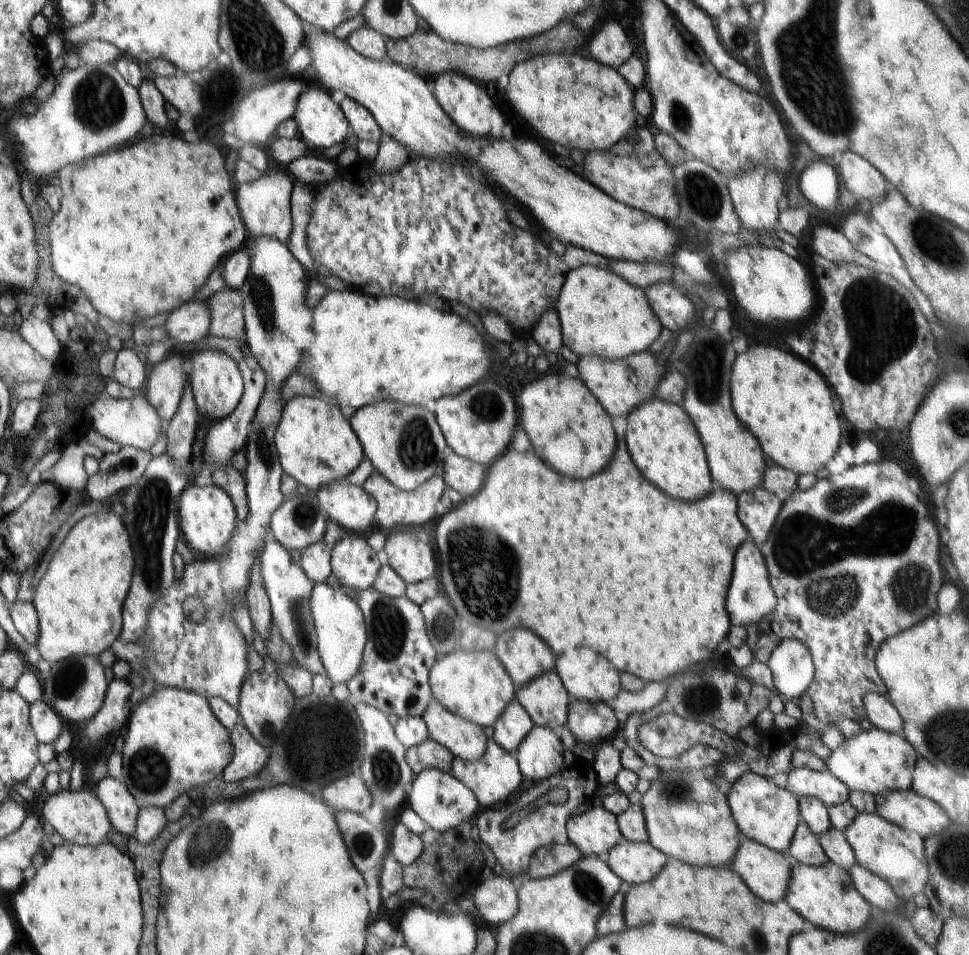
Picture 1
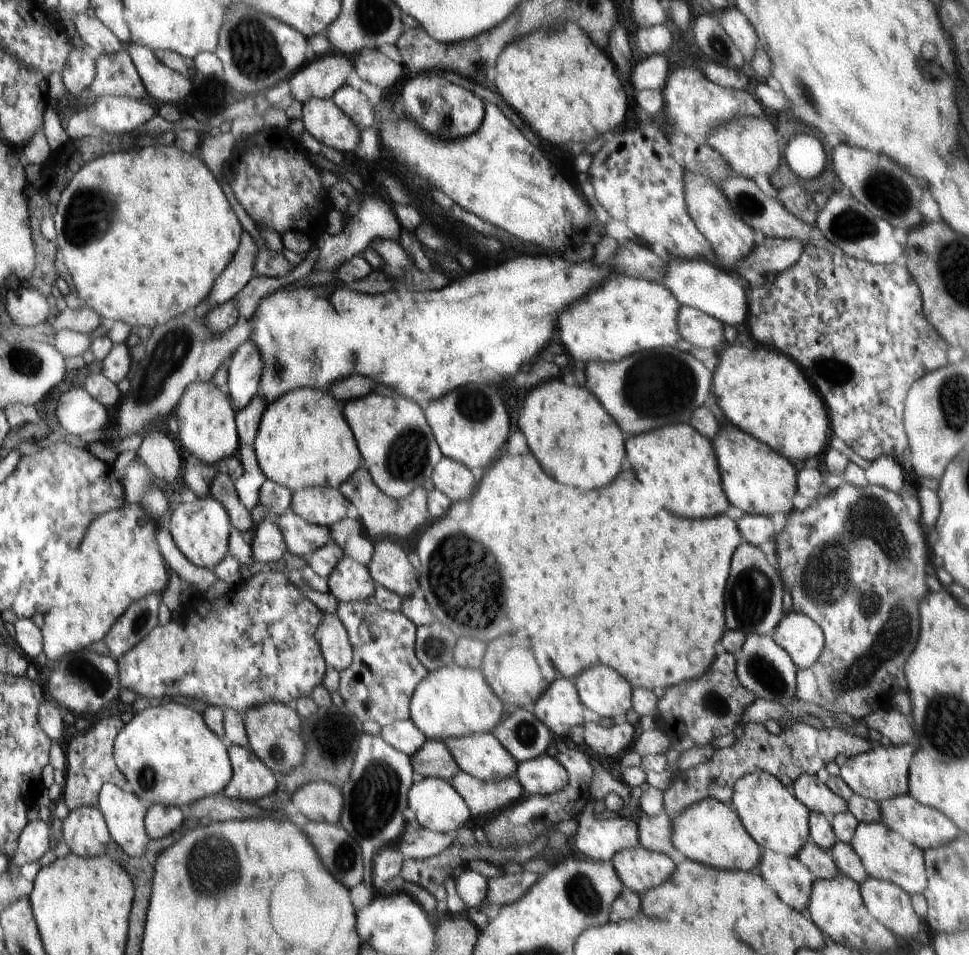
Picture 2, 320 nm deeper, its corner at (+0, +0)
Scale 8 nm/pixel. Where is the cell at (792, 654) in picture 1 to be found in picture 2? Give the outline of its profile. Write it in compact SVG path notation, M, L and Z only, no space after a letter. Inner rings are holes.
M794 608L785 613L772 636L799 669L810 668L822 652L825 638L820 625Z

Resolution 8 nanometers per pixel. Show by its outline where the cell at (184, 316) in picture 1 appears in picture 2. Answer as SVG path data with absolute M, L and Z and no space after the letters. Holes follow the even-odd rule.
M244 230L240 250L229 266L225 268L224 274L213 284L212 295L207 300L211 304L211 308L234 299L248 284L248 281L256 274L254 265L258 250L256 241Z

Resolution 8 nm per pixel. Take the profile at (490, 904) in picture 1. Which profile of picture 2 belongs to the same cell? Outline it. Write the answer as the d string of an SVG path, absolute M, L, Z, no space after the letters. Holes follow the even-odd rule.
M460 869L455 874L455 887L466 908L479 909L487 897L488 880L476 871Z

